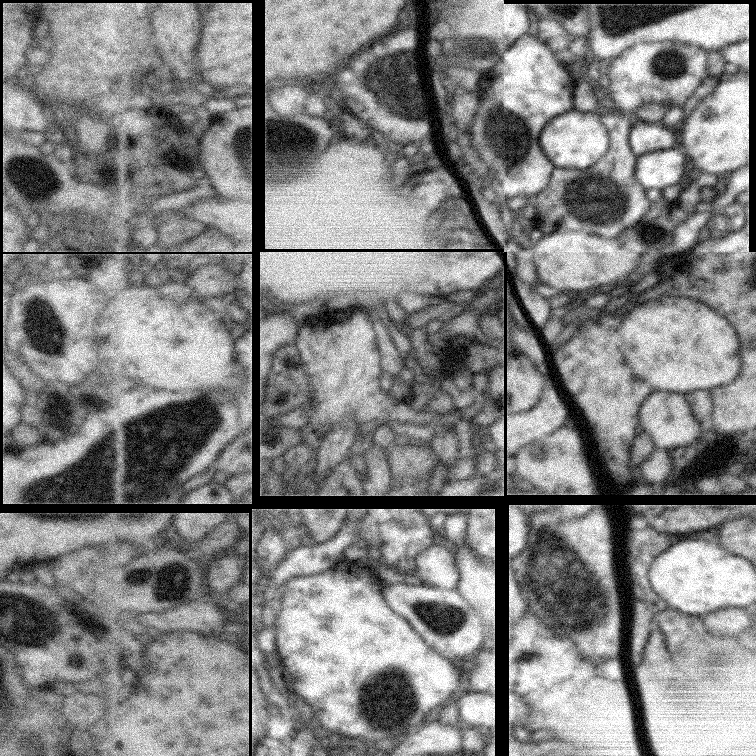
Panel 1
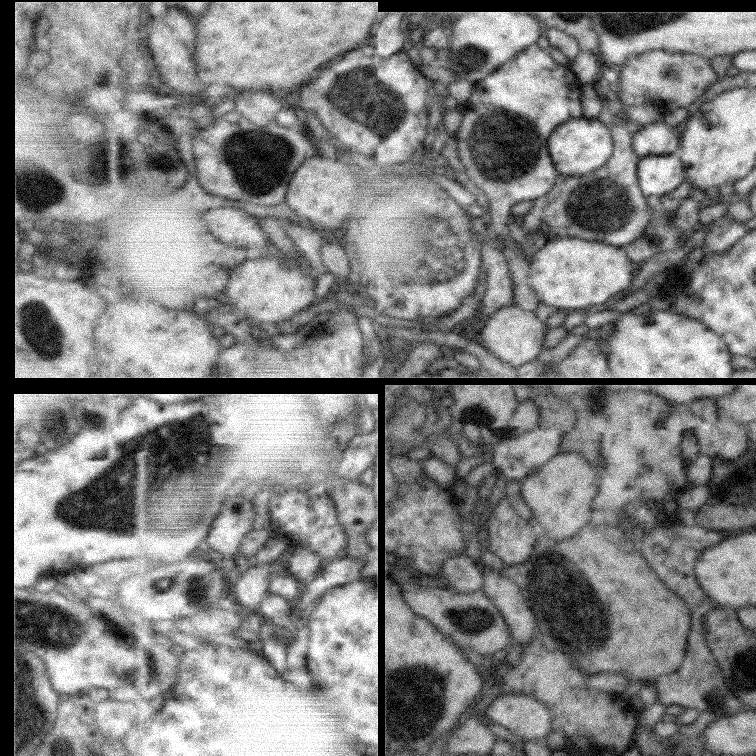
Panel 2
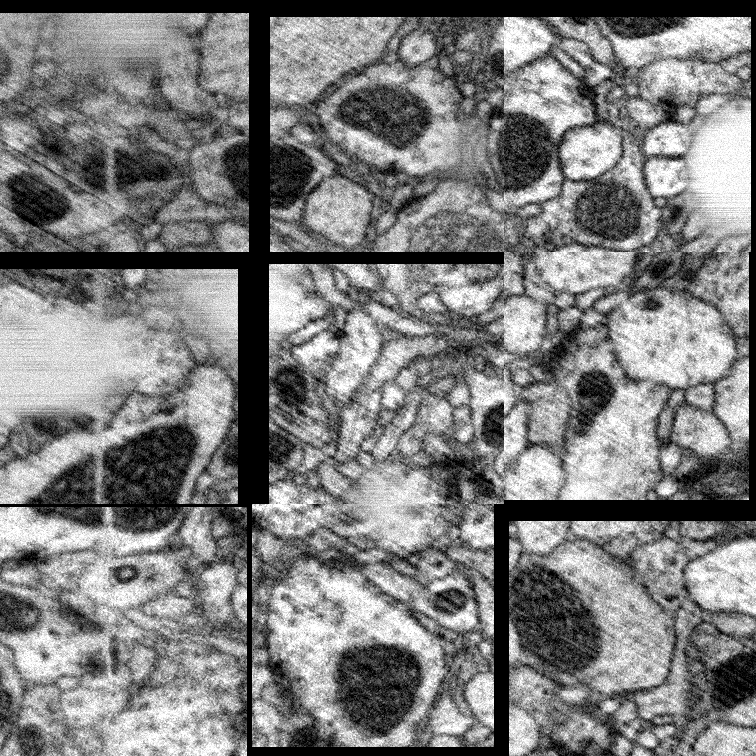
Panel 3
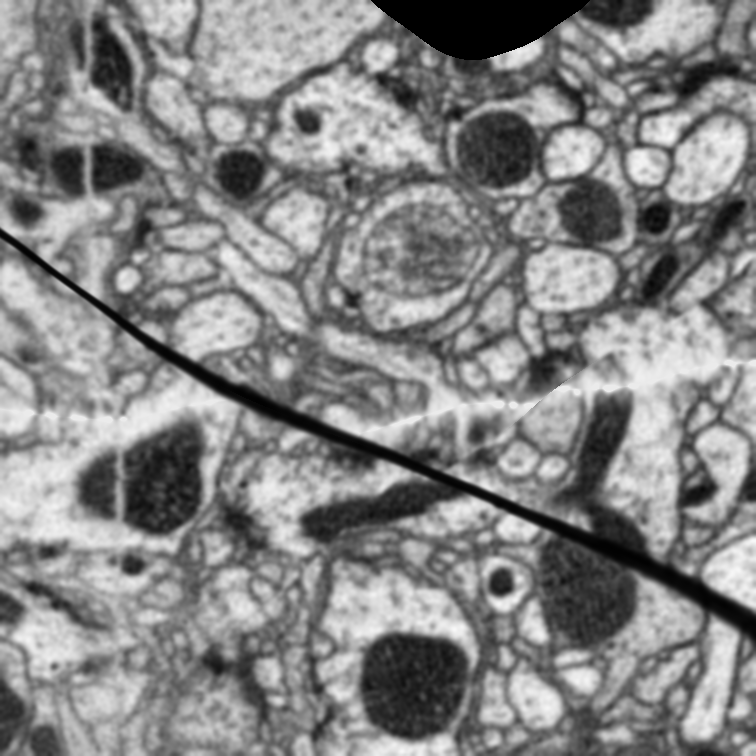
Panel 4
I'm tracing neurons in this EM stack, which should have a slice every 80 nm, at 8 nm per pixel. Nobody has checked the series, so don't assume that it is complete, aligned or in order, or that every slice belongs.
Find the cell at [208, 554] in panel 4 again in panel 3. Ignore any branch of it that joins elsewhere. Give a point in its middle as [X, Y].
[196, 534]

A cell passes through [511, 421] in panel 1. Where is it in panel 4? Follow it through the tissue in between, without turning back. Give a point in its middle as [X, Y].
[521, 459]

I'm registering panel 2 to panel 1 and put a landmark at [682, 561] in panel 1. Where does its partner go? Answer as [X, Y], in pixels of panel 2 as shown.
[725, 557]

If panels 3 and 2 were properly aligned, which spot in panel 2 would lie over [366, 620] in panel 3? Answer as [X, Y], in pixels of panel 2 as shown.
[397, 636]

